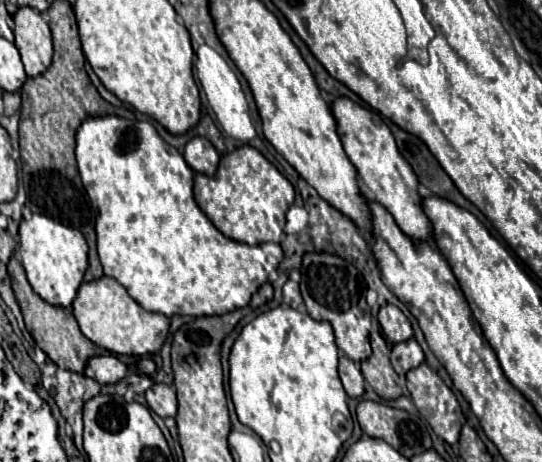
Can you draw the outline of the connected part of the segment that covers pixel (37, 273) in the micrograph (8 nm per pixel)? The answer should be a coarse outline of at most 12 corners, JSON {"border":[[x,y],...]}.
{"border":[[43,214],[19,224],[33,290],[71,306],[87,270],[79,230]]}

